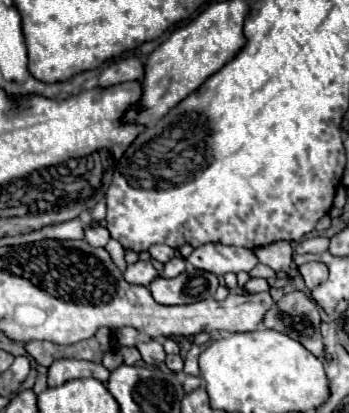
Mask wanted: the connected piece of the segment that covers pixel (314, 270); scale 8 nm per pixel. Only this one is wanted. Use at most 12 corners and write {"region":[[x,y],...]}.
{"region":[[305,263],[299,273],[307,289],[327,281],[323,263]]}

